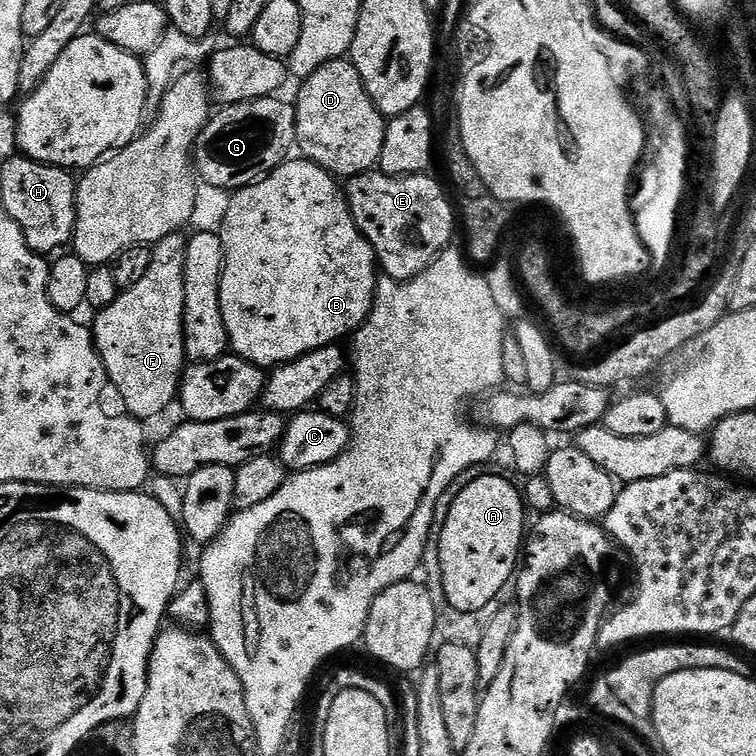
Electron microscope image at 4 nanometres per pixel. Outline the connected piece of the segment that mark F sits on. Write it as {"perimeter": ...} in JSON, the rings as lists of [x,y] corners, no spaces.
{"perimeter":[[[183,231],[162,238],[152,248],[150,270],[142,277],[138,286],[123,289],[120,296],[110,306],[95,313],[96,324],[91,325],[92,338],[96,349],[106,366],[106,374],[113,389],[120,391],[124,399],[127,415],[136,417],[141,422],[149,422],[160,416],[171,404],[175,405],[180,390],[180,377],[184,375],[186,357],[184,354],[184,267],[188,236]]]}

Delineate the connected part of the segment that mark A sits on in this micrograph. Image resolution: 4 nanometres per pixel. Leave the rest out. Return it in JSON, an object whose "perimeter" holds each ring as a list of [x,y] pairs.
{"perimeter":[[[485,474],[482,478],[478,478],[478,482],[470,482],[470,486],[466,486],[466,490],[462,490],[462,494],[458,494],[458,498],[454,498],[454,506],[450,506],[450,515],[446,518],[446,526],[442,526],[442,534],[440,535],[440,554],[438,557],[438,567],[440,569],[440,577],[442,578],[442,587],[446,598],[450,602],[450,606],[454,606],[460,612],[482,612],[489,607],[491,600],[495,601],[499,597],[500,592],[506,585],[513,583],[514,577],[518,572],[518,565],[522,560],[522,549],[526,543],[526,524],[524,528],[524,512],[526,513],[526,505],[521,489],[516,488],[508,480],[503,480],[500,476],[492,476]]]}

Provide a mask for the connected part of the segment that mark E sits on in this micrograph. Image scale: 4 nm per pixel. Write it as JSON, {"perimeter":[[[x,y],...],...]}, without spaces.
{"perimeter":[[[379,170],[364,172],[347,181],[346,195],[358,230],[376,251],[379,271],[392,280],[413,280],[426,271],[451,245],[452,231],[458,228],[457,213],[452,213],[443,186],[432,174],[387,176]]]}

